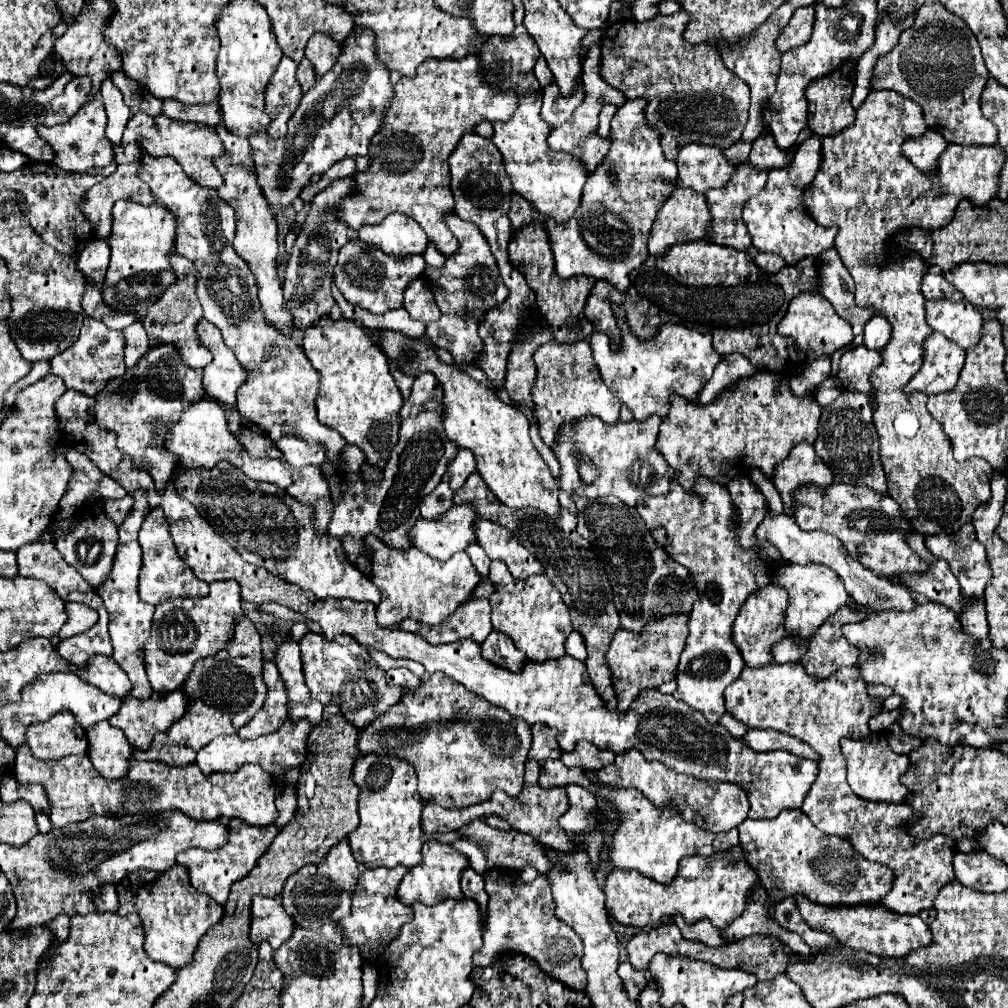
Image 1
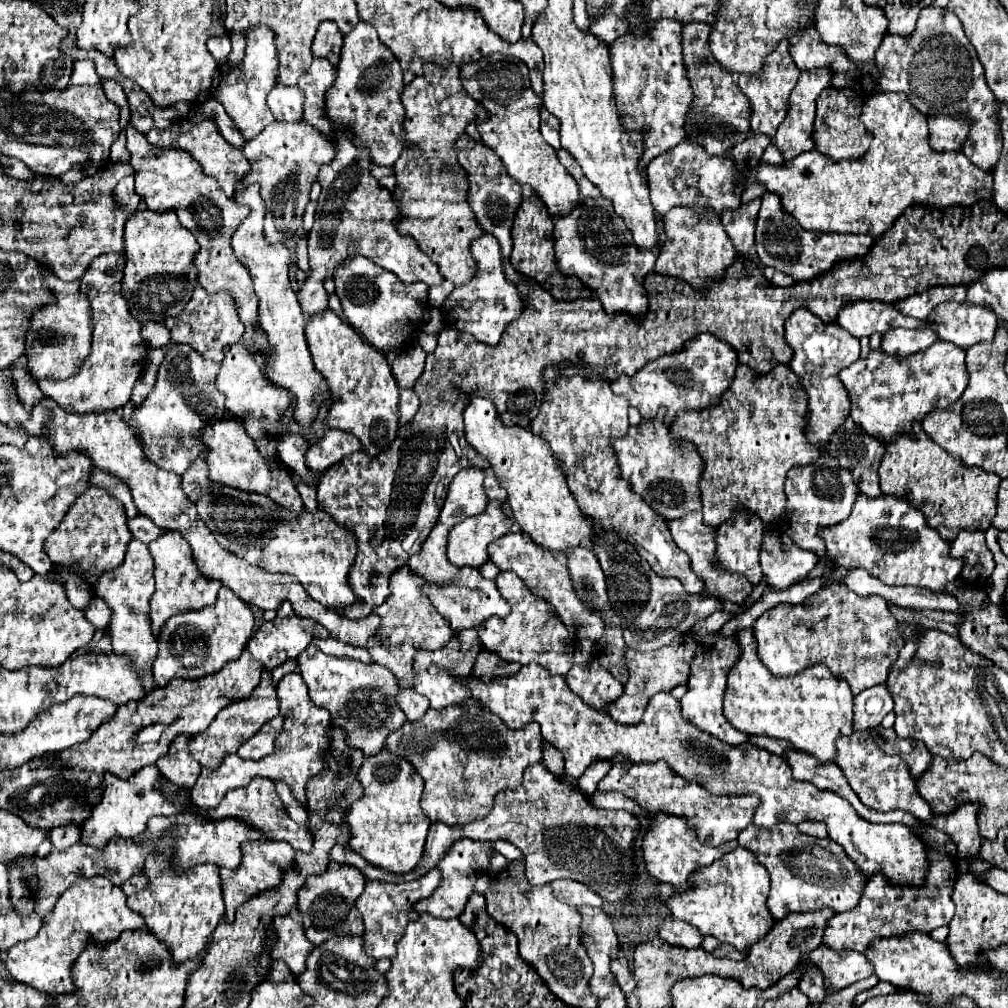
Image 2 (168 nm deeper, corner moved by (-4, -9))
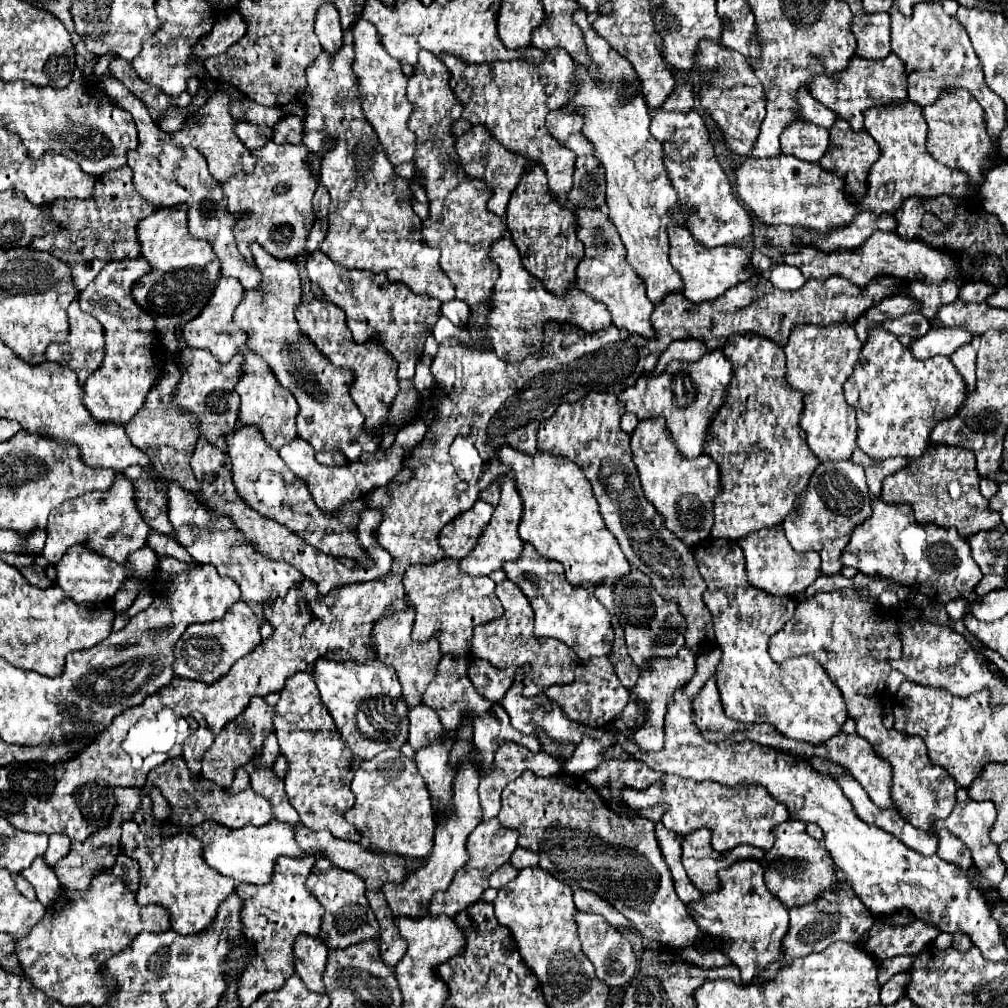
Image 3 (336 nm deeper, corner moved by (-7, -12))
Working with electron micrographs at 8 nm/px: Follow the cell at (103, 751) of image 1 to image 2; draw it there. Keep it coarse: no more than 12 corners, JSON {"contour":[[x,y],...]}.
{"contour":[[156,765],[104,777],[84,823],[88,845],[136,837],[154,815],[174,815]]}

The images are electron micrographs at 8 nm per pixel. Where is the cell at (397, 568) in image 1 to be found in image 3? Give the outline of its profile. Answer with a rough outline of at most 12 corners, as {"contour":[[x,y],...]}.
{"contour":[[415,610],[375,624],[377,660],[397,670],[409,708],[437,674],[437,640],[411,640]]}

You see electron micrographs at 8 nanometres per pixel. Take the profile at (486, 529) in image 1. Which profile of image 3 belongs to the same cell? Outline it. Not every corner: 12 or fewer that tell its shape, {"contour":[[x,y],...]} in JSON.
{"contour":[[525,544],[503,566],[535,612],[535,636],[581,660],[613,646],[609,612],[591,588]]}

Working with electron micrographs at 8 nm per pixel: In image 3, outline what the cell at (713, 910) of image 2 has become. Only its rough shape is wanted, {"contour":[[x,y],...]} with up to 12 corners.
{"contour":[[763,864],[719,872],[689,914],[751,984],[785,958],[789,914]]}

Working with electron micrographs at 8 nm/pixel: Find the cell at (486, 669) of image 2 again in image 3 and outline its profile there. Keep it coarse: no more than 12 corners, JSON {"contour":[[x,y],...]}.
{"contour":[[479,658],[467,676],[475,690],[501,704],[515,680],[513,670],[499,672]]}

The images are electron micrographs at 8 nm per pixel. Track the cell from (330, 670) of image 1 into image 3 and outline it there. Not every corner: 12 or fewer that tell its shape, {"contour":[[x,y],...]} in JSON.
{"contour":[[319,660],[313,678],[343,740],[371,760],[407,742],[393,666]]}

